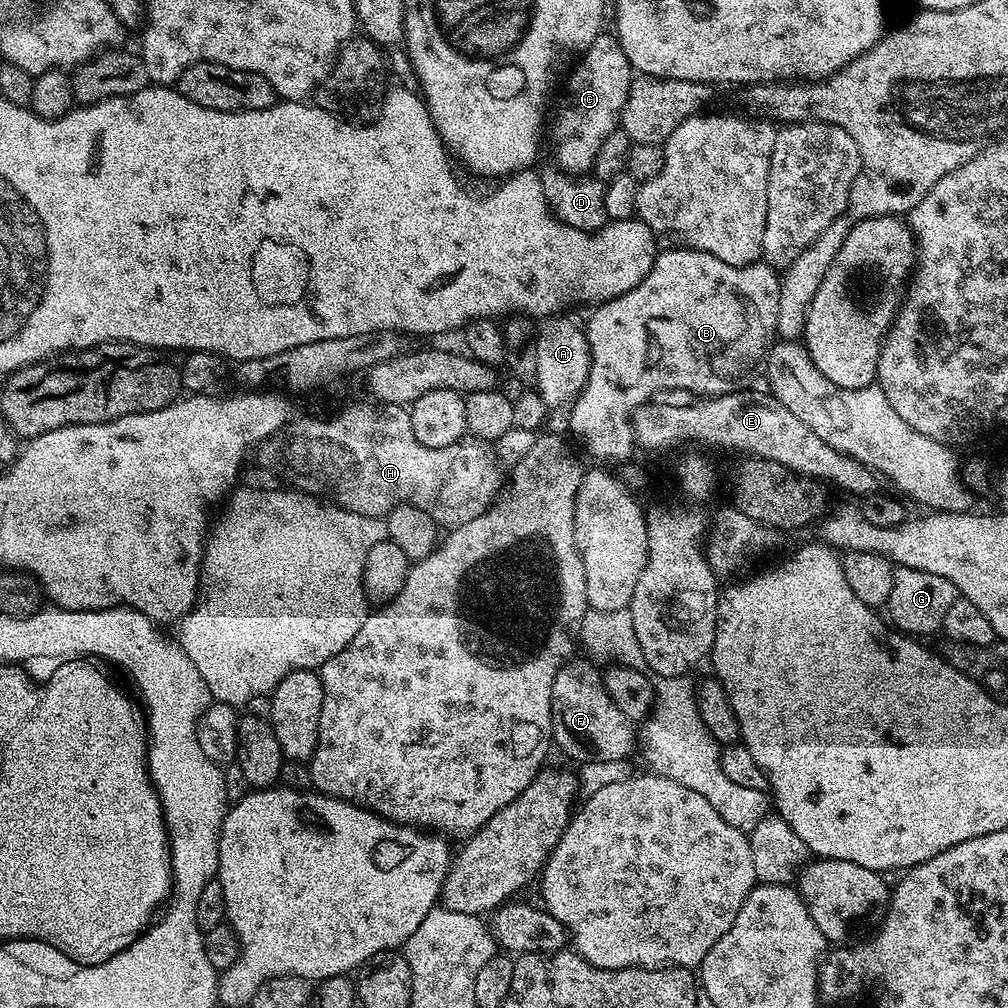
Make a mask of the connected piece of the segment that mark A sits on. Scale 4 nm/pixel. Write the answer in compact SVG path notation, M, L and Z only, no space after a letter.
M569 313L557 314L545 319L537 329L533 344L535 346L535 374L534 388L550 410L564 402L569 403L576 395L579 395L589 378L589 370L592 365L592 355L589 350L587 331L583 329L583 321L578 320Z

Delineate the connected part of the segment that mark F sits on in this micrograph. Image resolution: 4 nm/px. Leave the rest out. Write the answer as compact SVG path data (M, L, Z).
M573 658L567 664L563 664L558 670L558 674L554 678L554 686L552 687L552 731L551 739L569 756L577 762L585 761L602 761L616 760L623 761L626 756L635 749L638 744L638 732L634 727L633 721L626 718L626 714L622 714L622 710L618 710L612 704L610 694L604 688L604 678L601 669L596 669L591 659Z

